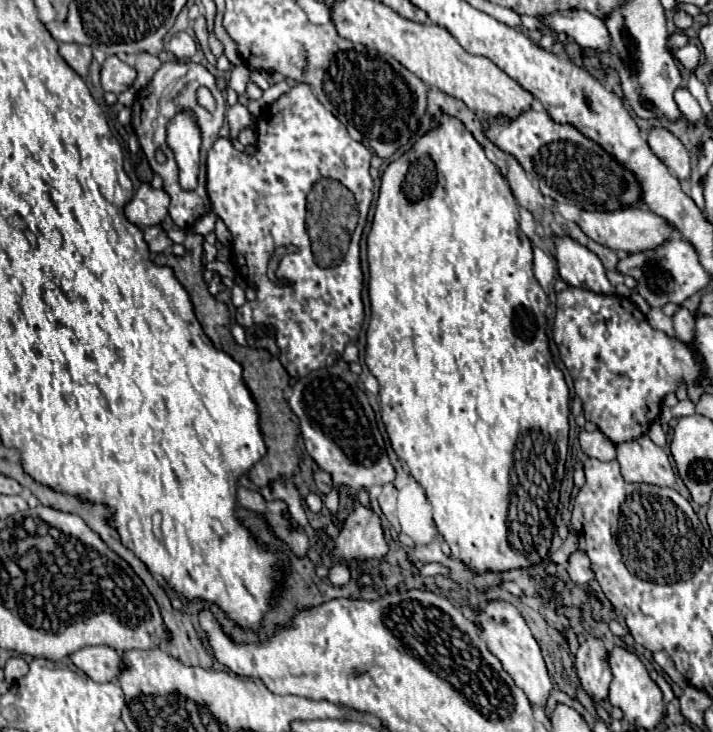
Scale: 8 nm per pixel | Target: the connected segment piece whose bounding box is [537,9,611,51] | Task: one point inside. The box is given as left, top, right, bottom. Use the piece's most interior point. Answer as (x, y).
(589, 31)

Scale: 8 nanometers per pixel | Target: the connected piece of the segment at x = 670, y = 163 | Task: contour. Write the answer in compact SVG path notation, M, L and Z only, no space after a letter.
M653 129L649 133L649 147L665 163L665 167L681 181L691 179L691 157L683 143L667 129Z

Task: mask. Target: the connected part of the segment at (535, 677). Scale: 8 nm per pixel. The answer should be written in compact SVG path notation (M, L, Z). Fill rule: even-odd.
M491 601L479 615L479 621L481 621L481 631L479 631L479 637L487 643L489 651L503 663L503 669L511 675L511 679L515 681L515 685L519 689L523 689L523 693L527 695L527 699L535 705L535 707L541 707L545 709L547 705L547 699L549 699L549 693L553 689L553 683L551 683L551 677L547 673L547 667L545 667L545 661L541 657L541 651L539 651L539 645L537 641L533 639L527 623L523 621L521 613L511 605L511 603L505 603L505 601Z

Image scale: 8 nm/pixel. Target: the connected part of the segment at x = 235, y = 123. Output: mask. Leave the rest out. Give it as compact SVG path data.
M241 103L229 107L229 111L227 111L227 121L229 121L229 127L231 127L231 137L233 137L233 139L237 137L237 133L239 133L241 129L255 125L253 115L251 115L249 109L247 109L245 105L241 105Z

